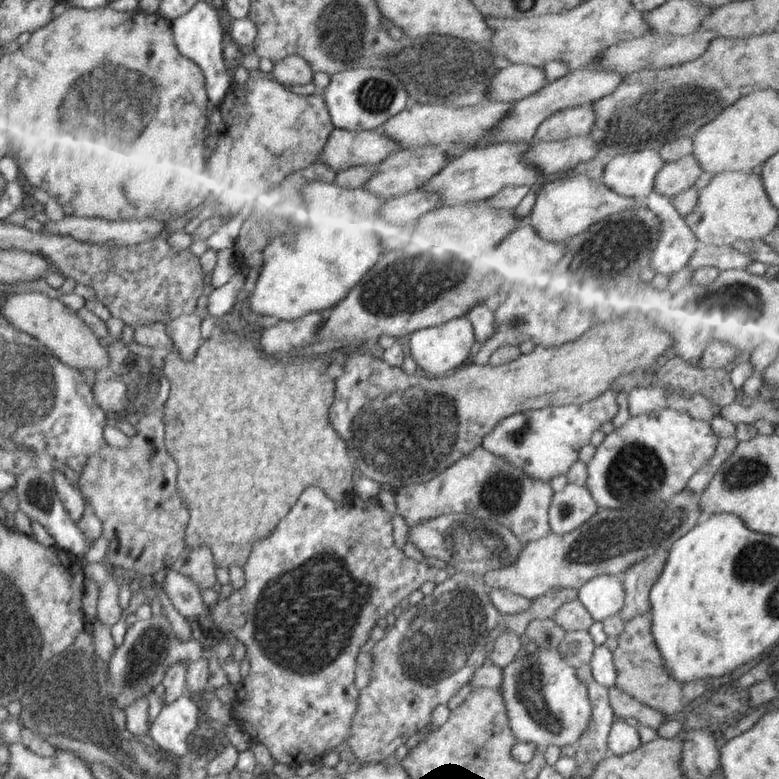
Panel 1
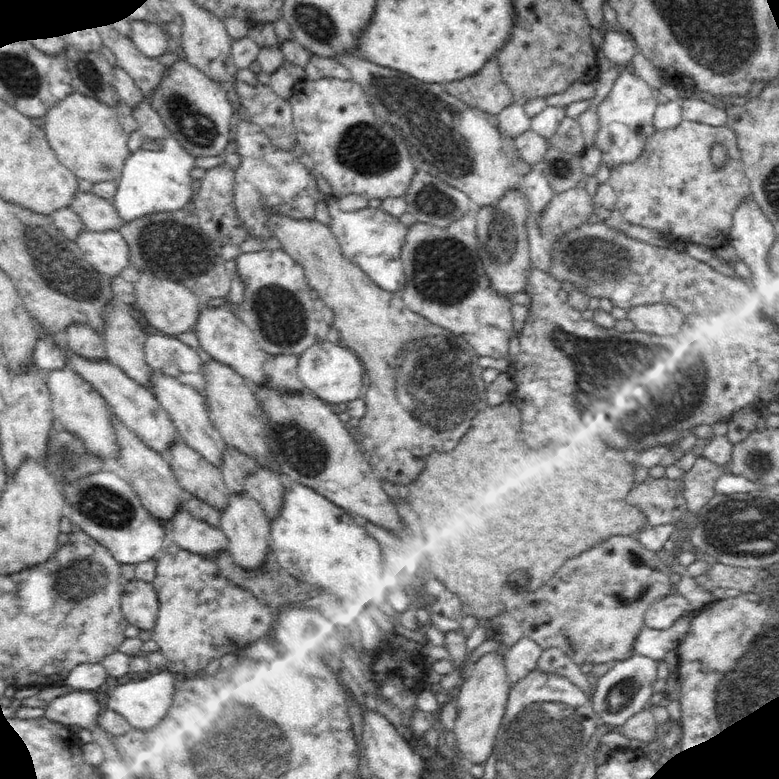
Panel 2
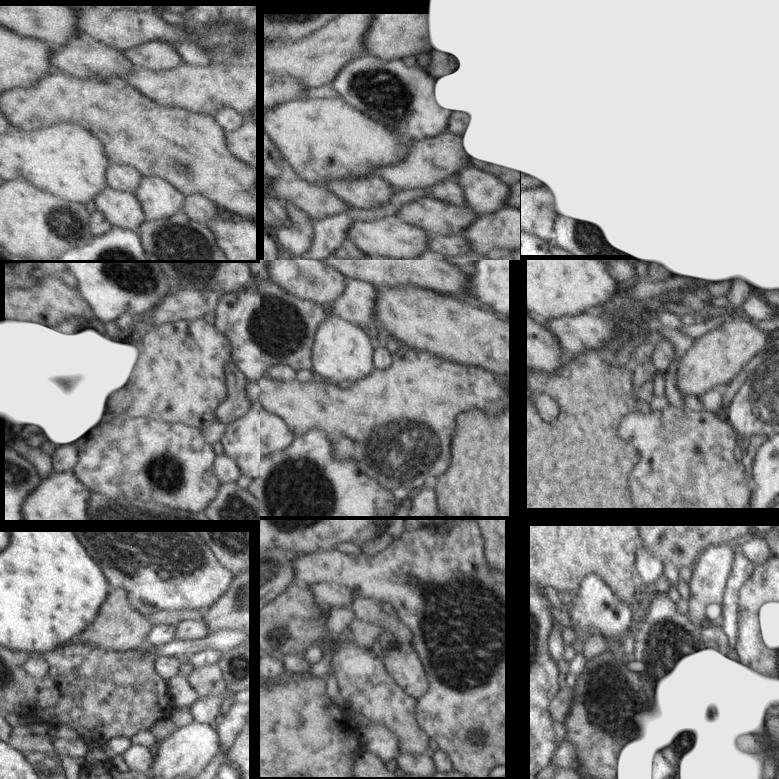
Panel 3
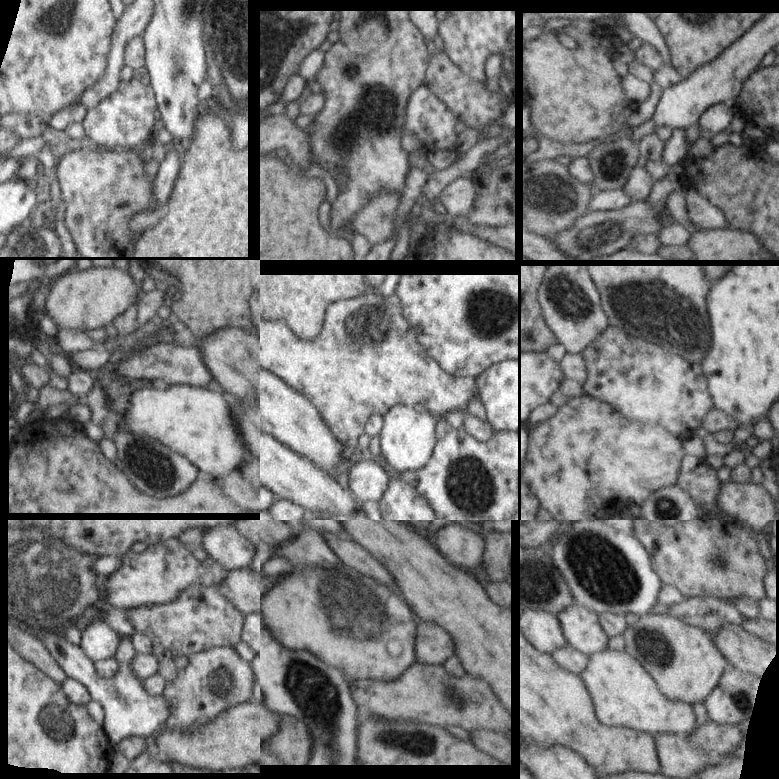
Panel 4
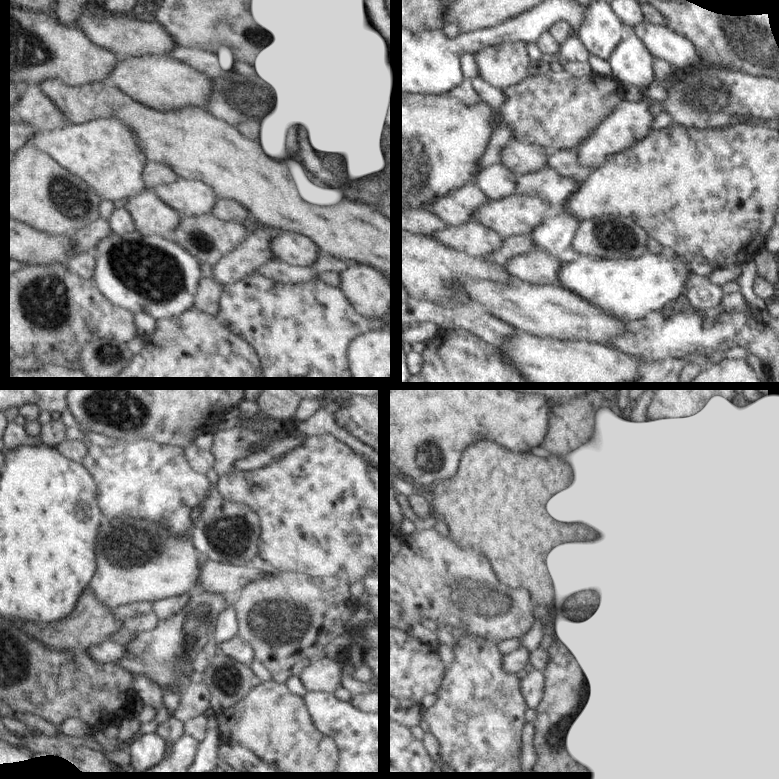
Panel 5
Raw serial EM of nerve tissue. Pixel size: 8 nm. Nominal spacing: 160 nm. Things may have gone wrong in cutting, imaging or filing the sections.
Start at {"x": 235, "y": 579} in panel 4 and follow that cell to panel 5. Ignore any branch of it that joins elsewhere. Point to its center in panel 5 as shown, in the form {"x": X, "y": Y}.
{"x": 521, "y": 159}

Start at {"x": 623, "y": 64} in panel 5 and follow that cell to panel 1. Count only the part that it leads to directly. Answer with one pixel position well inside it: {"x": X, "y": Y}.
{"x": 197, "y": 35}

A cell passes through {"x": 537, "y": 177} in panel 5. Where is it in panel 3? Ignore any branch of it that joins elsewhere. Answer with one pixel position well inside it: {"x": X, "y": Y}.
{"x": 484, "y": 193}

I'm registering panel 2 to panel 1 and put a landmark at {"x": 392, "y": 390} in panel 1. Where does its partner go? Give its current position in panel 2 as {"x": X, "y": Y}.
{"x": 384, "y": 402}

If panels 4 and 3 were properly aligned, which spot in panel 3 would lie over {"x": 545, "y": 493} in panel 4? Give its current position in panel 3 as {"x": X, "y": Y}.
{"x": 217, "y": 341}

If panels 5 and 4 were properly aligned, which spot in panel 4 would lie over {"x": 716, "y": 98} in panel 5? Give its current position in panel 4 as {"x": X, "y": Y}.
{"x": 16, "y": 570}

